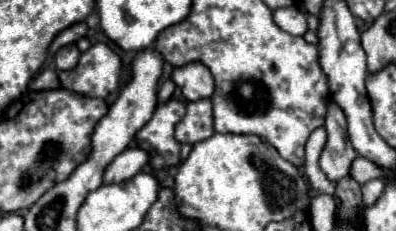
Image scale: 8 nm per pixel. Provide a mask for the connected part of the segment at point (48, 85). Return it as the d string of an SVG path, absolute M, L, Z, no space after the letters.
M46 70L30 82L30 90L54 90L54 88L58 88L58 80L56 80L54 70Z

